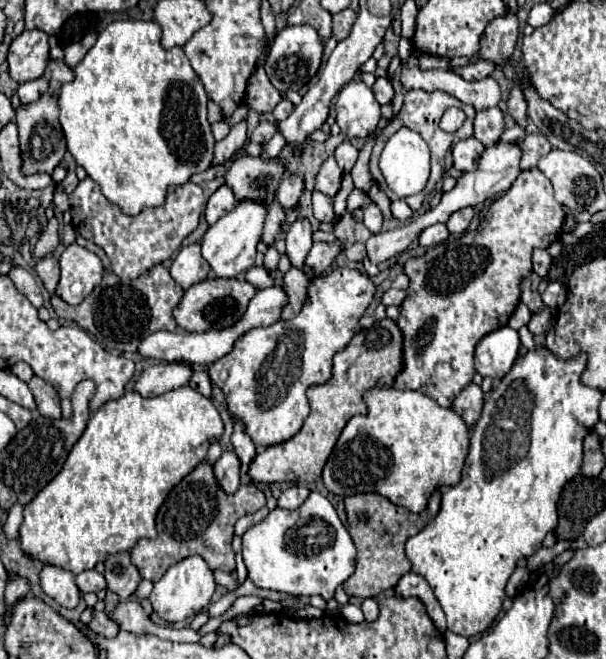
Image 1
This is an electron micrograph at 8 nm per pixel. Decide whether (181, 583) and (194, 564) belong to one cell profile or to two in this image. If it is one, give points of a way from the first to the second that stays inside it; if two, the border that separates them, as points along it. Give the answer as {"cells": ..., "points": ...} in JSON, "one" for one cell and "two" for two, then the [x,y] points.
{"cells":"one","points":[[189,588]]}

